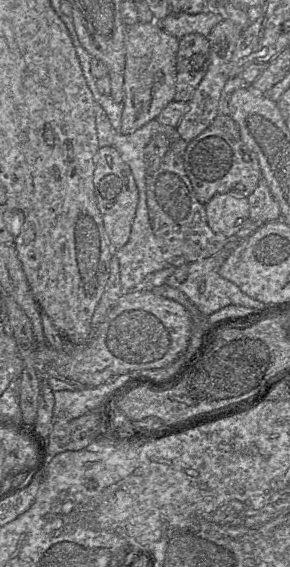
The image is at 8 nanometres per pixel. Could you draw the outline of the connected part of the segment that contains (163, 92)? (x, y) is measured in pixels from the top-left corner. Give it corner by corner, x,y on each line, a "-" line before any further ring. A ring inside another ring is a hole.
137,22
125,31
124,100
121,126
118,130
129,135
156,119
168,103
174,101
176,84
177,37
162,29
159,22

